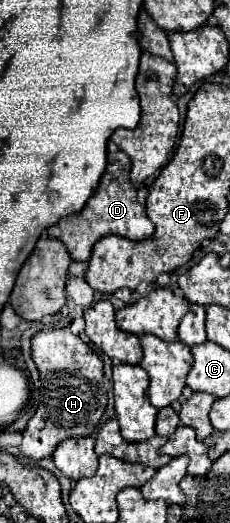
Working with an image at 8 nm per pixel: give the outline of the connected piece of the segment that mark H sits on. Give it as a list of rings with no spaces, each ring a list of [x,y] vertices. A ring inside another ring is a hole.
[[[68,327],[40,331],[32,339],[32,359],[40,371],[42,393],[36,413],[30,417],[20,451],[32,459],[52,457],[60,441],[68,437],[88,437],[98,431],[106,409],[106,389],[102,359]]]

